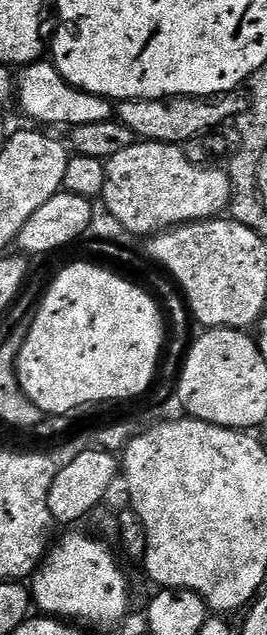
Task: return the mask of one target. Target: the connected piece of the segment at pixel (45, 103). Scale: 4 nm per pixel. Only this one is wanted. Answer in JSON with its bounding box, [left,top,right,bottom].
[17,59,113,127]

